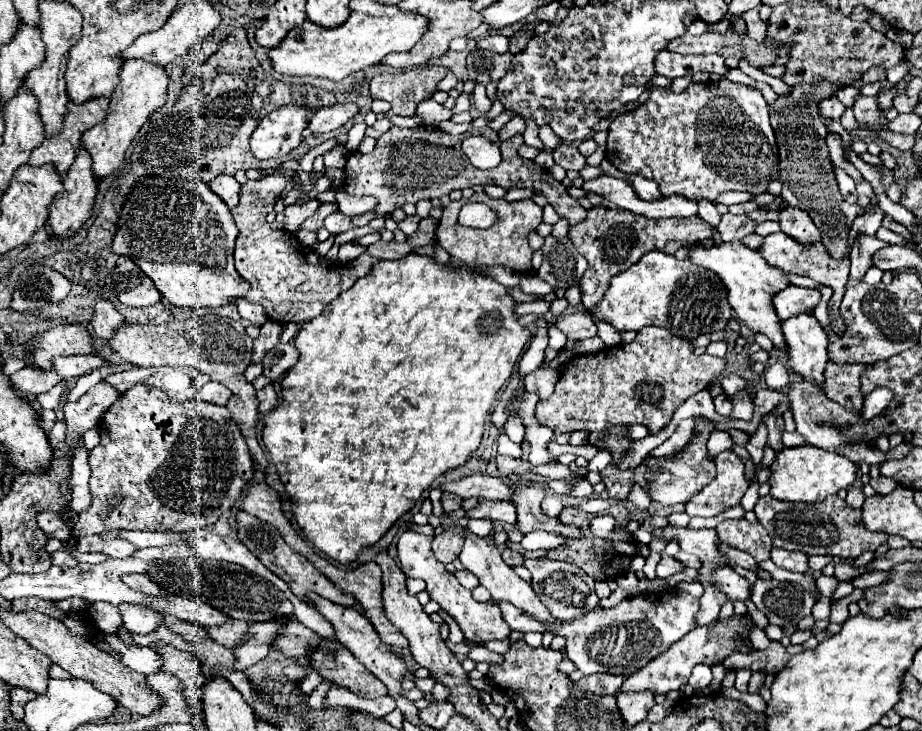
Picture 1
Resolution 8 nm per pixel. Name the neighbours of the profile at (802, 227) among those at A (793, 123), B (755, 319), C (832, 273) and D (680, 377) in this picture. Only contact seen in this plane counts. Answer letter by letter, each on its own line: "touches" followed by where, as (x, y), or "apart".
A: touches (811, 218)
B: apart
C: touches (796, 239)
D: apart

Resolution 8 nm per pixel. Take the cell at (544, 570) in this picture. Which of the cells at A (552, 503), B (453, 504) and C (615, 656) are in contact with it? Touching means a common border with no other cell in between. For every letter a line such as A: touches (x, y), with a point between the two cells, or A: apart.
A: apart
B: apart
C: touches (579, 616)

